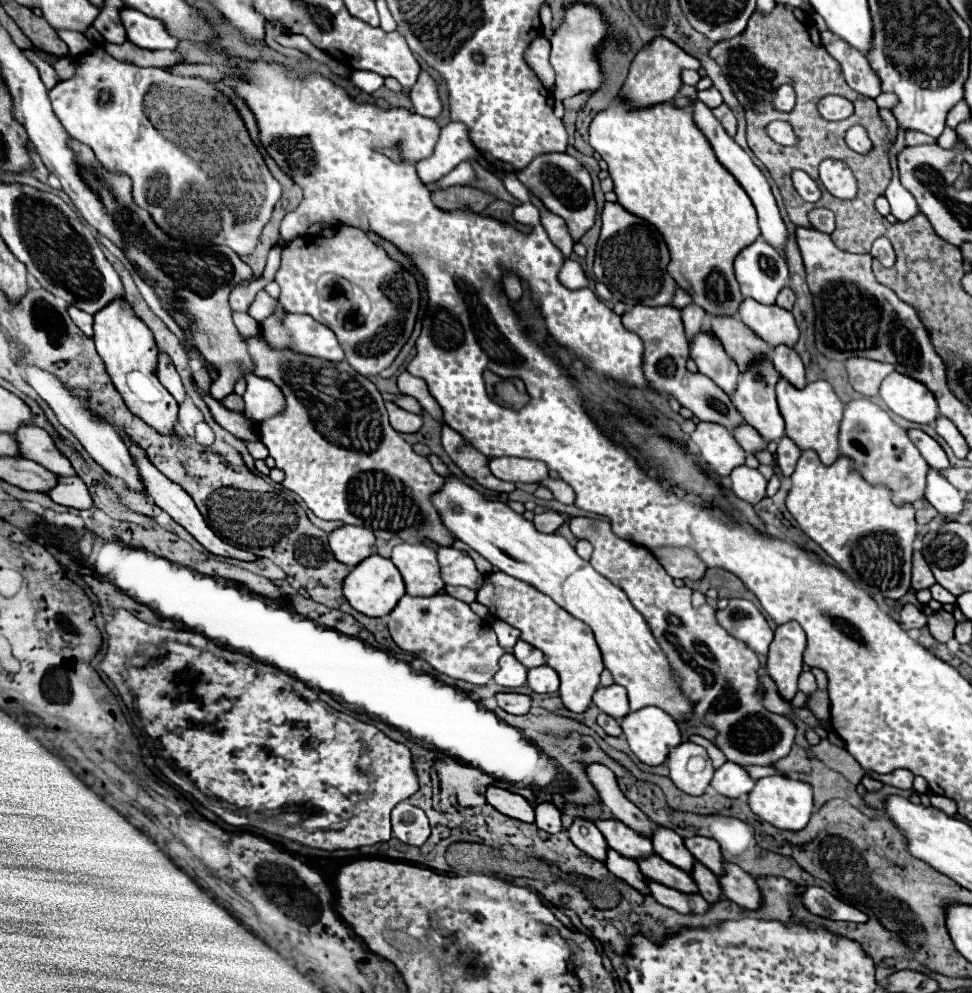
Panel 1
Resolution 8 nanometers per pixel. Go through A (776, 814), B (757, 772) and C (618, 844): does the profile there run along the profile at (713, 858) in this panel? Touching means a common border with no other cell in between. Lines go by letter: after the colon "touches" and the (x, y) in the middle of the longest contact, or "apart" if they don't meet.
A: apart
B: apart
C: apart

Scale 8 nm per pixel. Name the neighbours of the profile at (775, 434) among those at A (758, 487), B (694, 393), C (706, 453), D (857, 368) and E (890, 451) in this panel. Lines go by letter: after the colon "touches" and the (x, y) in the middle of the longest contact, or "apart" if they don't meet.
A: apart
B: touches (736, 410)
C: apart
D: apart
E: apart

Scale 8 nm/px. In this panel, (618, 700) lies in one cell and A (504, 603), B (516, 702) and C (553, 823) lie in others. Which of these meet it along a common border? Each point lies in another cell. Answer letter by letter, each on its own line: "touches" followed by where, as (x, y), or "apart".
A: touches (593, 695)
B: apart
C: apart

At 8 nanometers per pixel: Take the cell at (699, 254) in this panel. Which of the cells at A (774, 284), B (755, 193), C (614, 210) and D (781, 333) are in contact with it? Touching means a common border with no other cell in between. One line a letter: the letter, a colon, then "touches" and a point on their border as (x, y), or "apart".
A: touches (733, 266)
B: touches (727, 170)
C: touches (658, 233)
D: touches (739, 307)

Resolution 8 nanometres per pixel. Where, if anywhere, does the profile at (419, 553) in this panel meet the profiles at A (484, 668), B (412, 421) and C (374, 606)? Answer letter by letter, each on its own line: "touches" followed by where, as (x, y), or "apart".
A: touches (421, 596)
B: apart
C: touches (400, 574)

